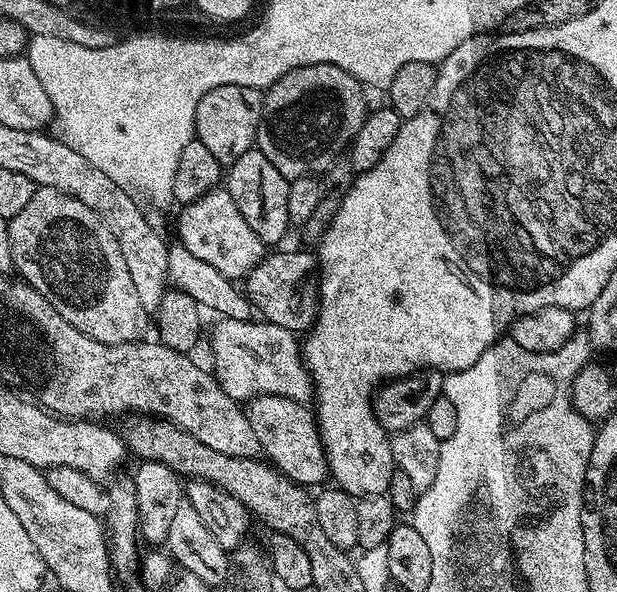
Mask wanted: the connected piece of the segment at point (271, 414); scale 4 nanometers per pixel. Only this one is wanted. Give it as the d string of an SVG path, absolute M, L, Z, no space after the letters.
M257 396L248 401L244 414L251 422L251 430L255 430L255 438L259 438L262 453L266 457L269 455L268 461L278 471L285 473L289 480L302 486L326 483L324 480L329 476L329 463L325 460L325 447L321 444L321 432L317 429L314 413L306 405L282 396Z

